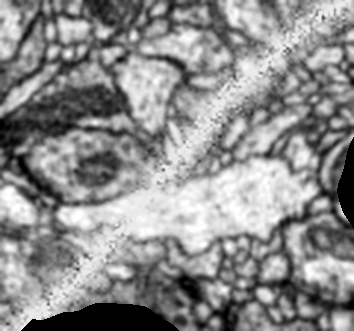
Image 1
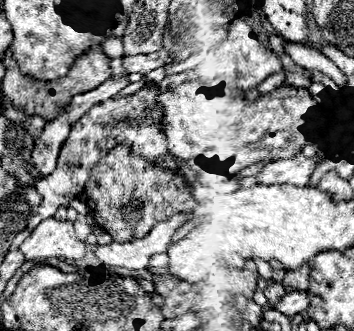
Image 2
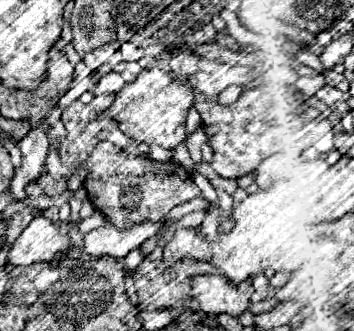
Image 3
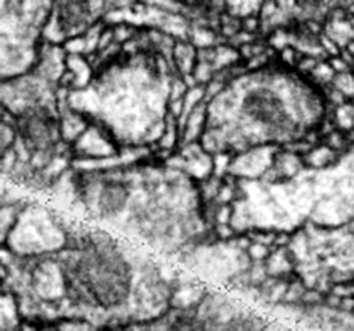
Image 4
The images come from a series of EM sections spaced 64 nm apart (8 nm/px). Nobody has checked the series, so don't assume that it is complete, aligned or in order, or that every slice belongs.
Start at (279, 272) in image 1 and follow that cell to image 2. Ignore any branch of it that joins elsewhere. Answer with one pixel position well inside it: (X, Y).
(297, 302)

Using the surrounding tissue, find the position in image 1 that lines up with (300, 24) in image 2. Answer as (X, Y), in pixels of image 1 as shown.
(255, 18)

